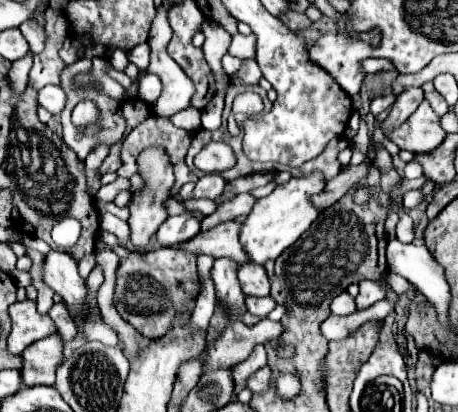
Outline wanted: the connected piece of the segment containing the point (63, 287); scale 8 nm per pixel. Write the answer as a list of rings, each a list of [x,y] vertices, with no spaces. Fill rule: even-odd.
[[[52,250],[44,260],[44,282],[62,296],[62,300],[68,304],[68,310],[72,314],[72,320],[76,324],[82,322],[84,314],[80,310],[86,304],[86,282],[78,274],[76,260],[62,250]]]

